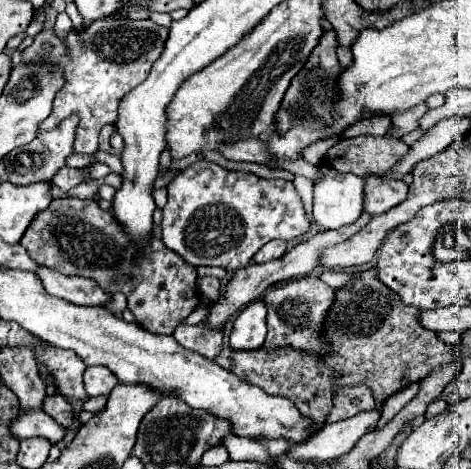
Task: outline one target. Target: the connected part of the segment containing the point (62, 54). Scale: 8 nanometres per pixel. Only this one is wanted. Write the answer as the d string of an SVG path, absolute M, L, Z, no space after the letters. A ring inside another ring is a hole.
M102 18L96 20L82 30L70 30L66 40L60 40L54 32L54 28L44 28L36 36L32 36L32 44L22 50L22 62L42 60L46 66L58 66L64 76L64 86L54 96L54 106L50 116L40 122L38 132L52 130L56 124L60 124L64 118L76 114L80 118L76 128L76 140L74 140L74 154L90 154L98 150L98 134L104 124L114 124L116 120L116 106L120 98L124 98L136 84L144 82L148 76L148 70L152 68L152 62L160 56L160 50L164 46L164 38L168 36L166 26L158 26L152 20L126 20L126 18Z

